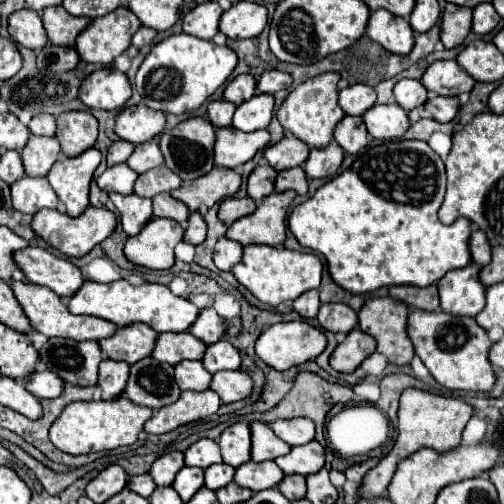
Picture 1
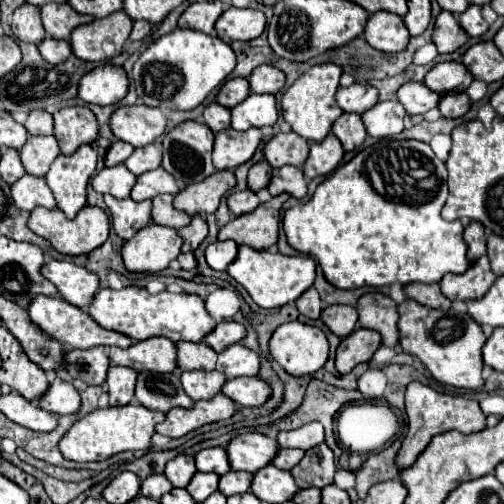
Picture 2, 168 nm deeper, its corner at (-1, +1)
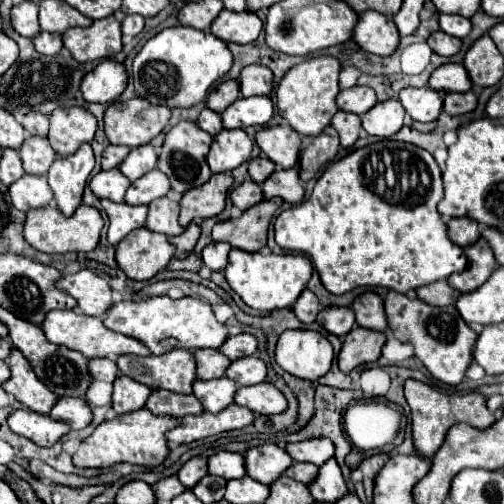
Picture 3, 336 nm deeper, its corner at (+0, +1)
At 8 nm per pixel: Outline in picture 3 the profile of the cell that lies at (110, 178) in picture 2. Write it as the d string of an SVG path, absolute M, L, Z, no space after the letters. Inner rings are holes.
M115 168L115 170L101 170L99 174L95 174L89 182L89 188L97 198L123 202L129 184L131 182L121 174L121 170Z

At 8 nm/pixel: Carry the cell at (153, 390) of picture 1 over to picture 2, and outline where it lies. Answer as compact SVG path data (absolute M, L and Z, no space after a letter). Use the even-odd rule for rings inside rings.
M138 372L136 378L136 396L142 406L158 412L168 412L174 406L190 408L192 398L182 390L180 374L178 372L164 372L164 374L152 374L152 372Z

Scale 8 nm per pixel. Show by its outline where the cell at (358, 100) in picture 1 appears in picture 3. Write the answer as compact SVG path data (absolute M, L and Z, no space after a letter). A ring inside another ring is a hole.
M353 86L347 90L341 90L337 96L337 106L343 112L353 112L357 116L365 114L367 110L371 110L377 104L375 92L367 86Z

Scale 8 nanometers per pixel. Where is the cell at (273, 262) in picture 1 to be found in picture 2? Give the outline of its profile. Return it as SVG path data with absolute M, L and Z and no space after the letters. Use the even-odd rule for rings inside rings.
M238 246L238 256L228 266L228 274L248 290L260 308L280 308L300 298L314 284L316 262L310 256L284 256L280 252L258 252L250 246Z

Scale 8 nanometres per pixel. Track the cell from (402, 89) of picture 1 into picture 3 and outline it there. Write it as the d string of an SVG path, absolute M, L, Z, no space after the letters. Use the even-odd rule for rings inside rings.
M403 88L399 92L399 102L405 112L417 122L433 122L439 118L443 108L443 98L431 88Z

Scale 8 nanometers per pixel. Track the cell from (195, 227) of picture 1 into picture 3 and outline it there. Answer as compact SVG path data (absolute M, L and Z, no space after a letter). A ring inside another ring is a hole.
M191 222L191 226L187 226L183 234L169 238L169 242L175 244L175 248L177 248L175 256L177 256L179 260L187 258L187 256L193 252L193 248L195 248L195 244L197 244L197 240L199 240L199 234L201 234L201 228L199 228L195 222Z

